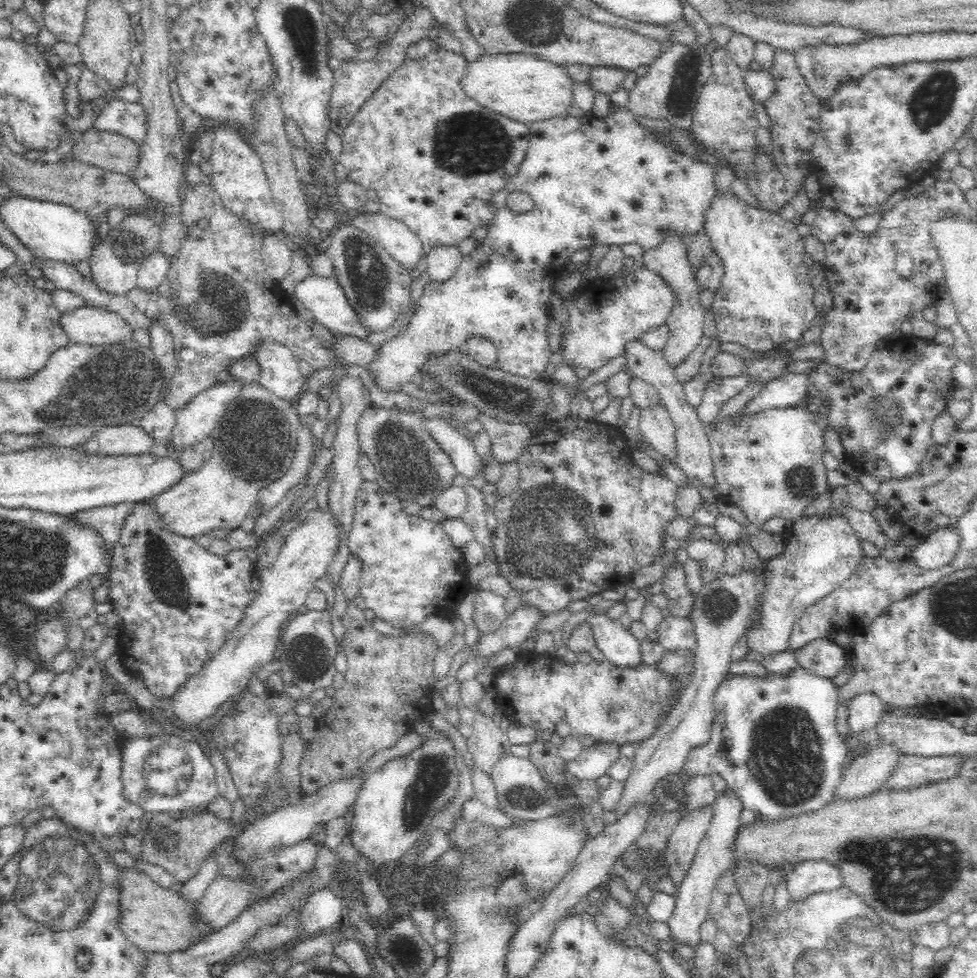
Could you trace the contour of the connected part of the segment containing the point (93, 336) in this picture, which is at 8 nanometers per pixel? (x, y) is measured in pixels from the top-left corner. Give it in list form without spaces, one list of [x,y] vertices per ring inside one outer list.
[[[84,306],[71,311],[60,313],[58,324],[69,343],[84,345],[99,345],[117,343],[122,338],[129,338],[132,331],[125,325],[124,320],[105,308]]]

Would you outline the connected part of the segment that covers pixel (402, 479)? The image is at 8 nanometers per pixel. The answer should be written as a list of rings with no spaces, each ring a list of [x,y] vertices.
[[[366,406],[355,422],[356,442],[360,454],[372,462],[377,473],[377,483],[389,494],[400,499],[410,499],[420,506],[433,505],[435,497],[452,485],[456,476],[456,470],[450,459],[442,450],[438,449],[435,442],[426,434],[422,428],[419,418],[410,412],[401,412],[396,409],[388,409],[385,406]]]

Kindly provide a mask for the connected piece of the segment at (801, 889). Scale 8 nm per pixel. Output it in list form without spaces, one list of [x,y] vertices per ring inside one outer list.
[[[826,859],[804,860],[787,871],[790,898],[801,899],[818,891],[833,891],[844,886],[844,873]]]

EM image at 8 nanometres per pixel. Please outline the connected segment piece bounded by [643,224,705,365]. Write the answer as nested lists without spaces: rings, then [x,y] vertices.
[[[666,225],[661,230],[661,239],[656,246],[645,250],[643,254],[645,266],[662,277],[673,296],[673,305],[665,318],[669,338],[661,351],[673,365],[680,362],[698,344],[703,335],[702,326],[705,315],[699,303],[700,290],[697,288],[695,271],[686,250],[685,236],[686,234],[682,233],[676,225]]]

